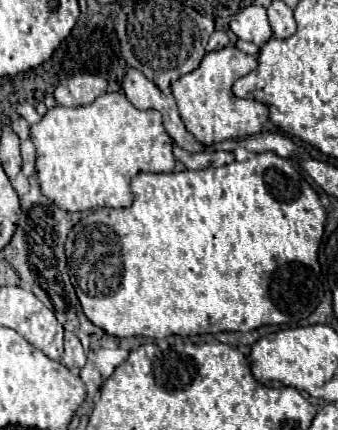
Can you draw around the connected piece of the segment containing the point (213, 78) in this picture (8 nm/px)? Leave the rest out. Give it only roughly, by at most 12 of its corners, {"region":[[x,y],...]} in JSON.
{"region":[[229,45],[171,85],[205,145],[255,135],[267,105],[231,91],[257,67]]}

